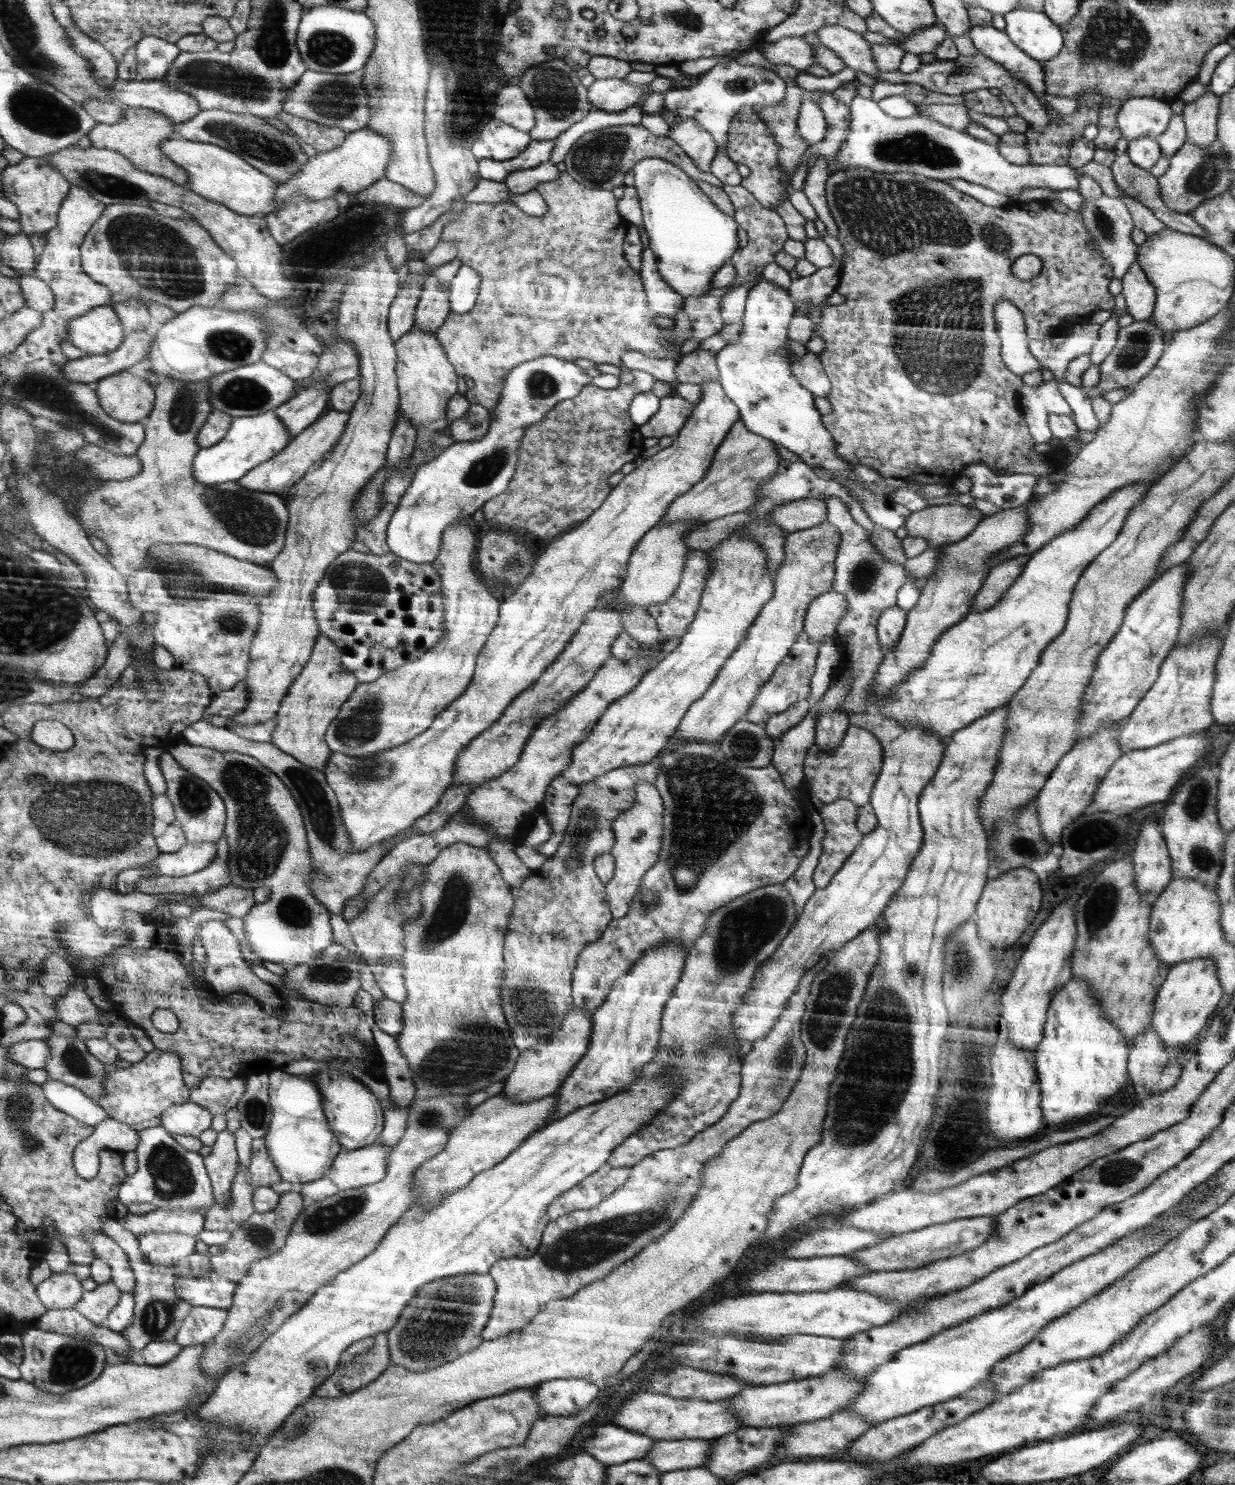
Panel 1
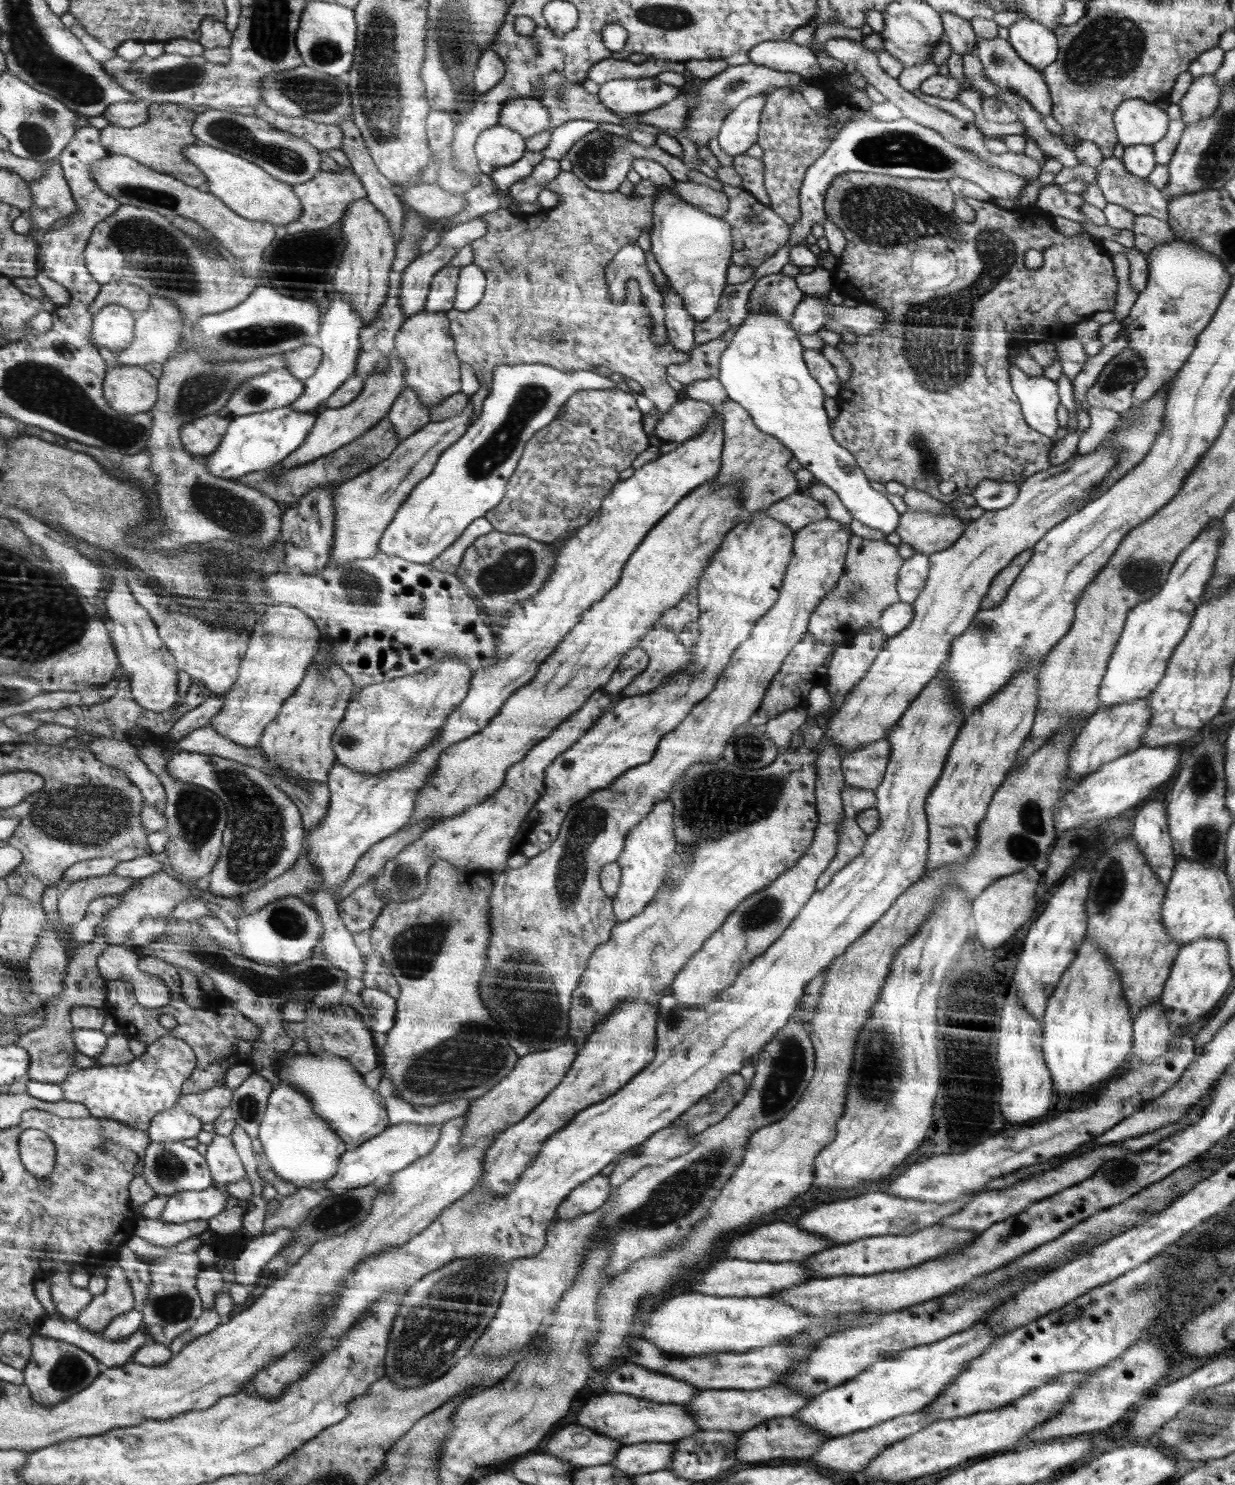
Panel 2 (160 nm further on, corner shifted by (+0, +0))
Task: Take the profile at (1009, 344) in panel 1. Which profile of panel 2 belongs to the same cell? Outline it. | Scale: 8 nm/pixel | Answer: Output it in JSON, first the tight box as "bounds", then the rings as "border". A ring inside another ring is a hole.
{"bounds":[1010,348,1060,438],"border":[[[1011,348],[1010,380],[1013,391],[1021,404],[1021,411],[1030,428],[1054,438],[1059,429],[1056,410],[1060,404],[1058,382],[1055,376],[1044,375],[1040,378],[1028,376],[1016,367],[1013,358],[1021,348]]]}

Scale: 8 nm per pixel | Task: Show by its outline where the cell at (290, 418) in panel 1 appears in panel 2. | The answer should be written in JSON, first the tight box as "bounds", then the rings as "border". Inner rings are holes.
{"bounds":[290,292,365,414],"border":[[[337,292],[319,330],[318,346],[323,348],[323,362],[319,364],[315,375],[304,381],[303,395],[290,404],[293,409],[298,412],[317,414],[325,407],[326,401],[355,375],[359,351],[362,350],[359,338],[364,328],[365,324],[360,320],[359,313],[352,308],[351,301]]]}

